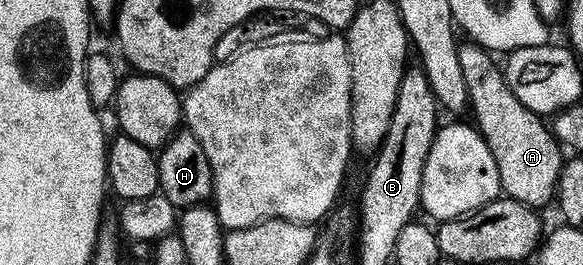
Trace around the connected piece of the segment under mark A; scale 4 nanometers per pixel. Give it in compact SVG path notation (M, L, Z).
M473 42L461 43L458 47L458 63L462 66L462 79L466 81L468 91L468 108L472 112L471 119L481 136L490 146L490 154L494 154L494 162L498 166L501 193L507 199L517 200L527 208L543 209L543 204L551 205L556 195L556 183L560 177L560 169L564 167L565 157L560 157L562 145L552 135L551 127L536 112L526 110L518 98L514 98L514 90L504 77L503 67L492 52Z

